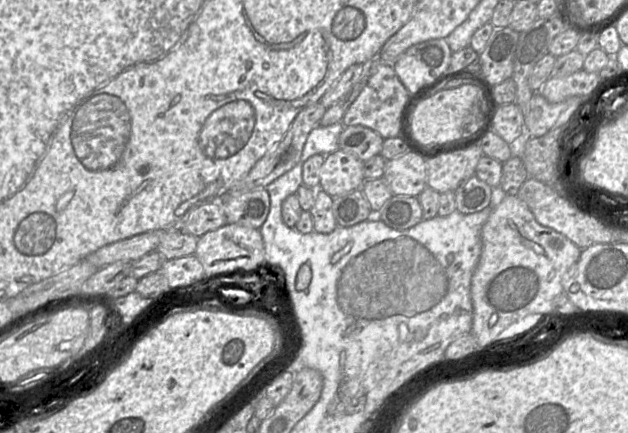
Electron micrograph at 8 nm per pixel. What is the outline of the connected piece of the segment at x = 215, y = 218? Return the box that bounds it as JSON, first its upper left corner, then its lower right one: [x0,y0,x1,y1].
[178,201,227,238]

